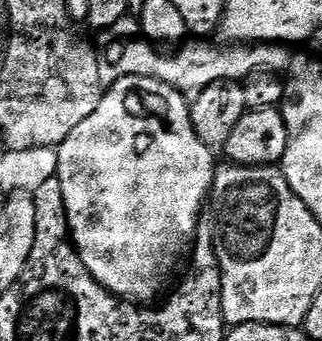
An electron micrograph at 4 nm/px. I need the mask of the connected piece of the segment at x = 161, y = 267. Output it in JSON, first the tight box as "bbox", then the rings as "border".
{"bbox":[56,74,214,304],"border":[[[129,74],[115,79],[111,85],[112,87],[109,90],[107,87],[103,91],[98,108],[85,113],[81,117],[84,119],[65,136],[64,143],[58,146],[56,177],[59,178],[62,184],[62,196],[66,200],[68,229],[72,235],[72,244],[79,252],[82,264],[86,264],[90,276],[94,276],[94,280],[98,285],[104,286],[109,292],[115,294],[118,298],[123,298],[126,302],[152,304],[165,293],[164,286],[171,280],[172,273],[179,268],[180,261],[183,258],[185,261],[186,255],[189,253],[190,245],[188,246],[188,241],[191,240],[192,233],[196,230],[196,221],[202,218],[200,205],[203,202],[205,205],[212,188],[212,179],[214,177],[214,165],[212,166],[213,151],[202,140],[198,140],[192,123],[189,99],[185,95],[179,94],[173,86],[167,86],[146,76],[130,76]]]}

